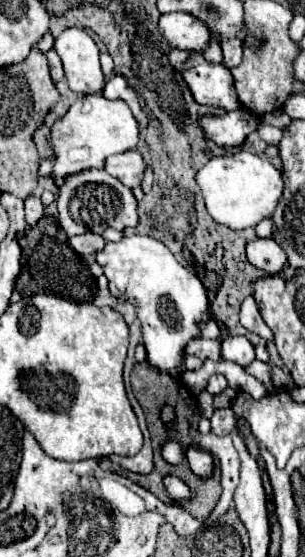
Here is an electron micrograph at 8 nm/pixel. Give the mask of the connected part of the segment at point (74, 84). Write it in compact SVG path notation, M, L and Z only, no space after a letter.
M67 28L55 38L53 50L63 62L65 78L73 92L101 92L105 76L99 64L99 48L93 38L81 28Z

